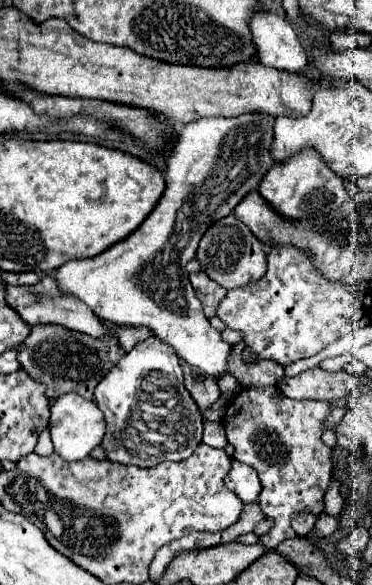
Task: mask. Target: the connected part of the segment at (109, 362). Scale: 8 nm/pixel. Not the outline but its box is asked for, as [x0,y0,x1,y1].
[16,325,124,399]

